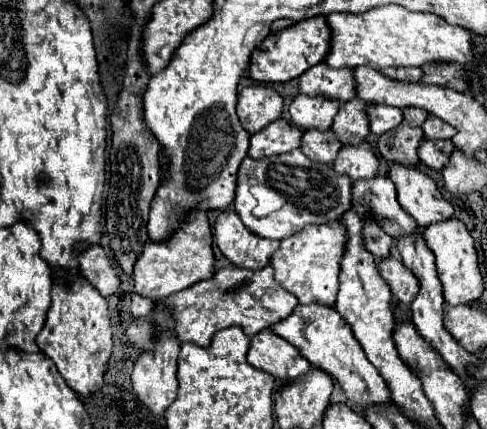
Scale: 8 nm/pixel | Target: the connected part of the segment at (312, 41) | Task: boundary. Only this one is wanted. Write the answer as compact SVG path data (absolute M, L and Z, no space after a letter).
M314 16L296 22L286 30L270 34L262 42L262 46L254 50L248 76L256 82L288 82L292 78L298 78L304 70L308 70L308 66L324 62L326 56L330 54L330 44L332 44L332 30L328 26L326 16Z

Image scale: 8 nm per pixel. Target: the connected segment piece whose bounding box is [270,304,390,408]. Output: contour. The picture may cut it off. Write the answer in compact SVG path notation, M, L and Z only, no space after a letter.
M298 304L288 318L284 318L282 322L276 322L274 326L270 326L270 330L274 330L278 336L288 340L292 346L296 346L300 354L304 354L316 368L322 368L324 372L332 374L354 404L366 408L370 404L390 402L390 390L386 382L366 358L348 322L332 306Z

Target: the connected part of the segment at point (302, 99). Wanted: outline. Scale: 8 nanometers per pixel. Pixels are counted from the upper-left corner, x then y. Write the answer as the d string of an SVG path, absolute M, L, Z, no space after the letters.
M296 96L290 104L290 116L292 122L302 130L328 130L334 122L334 116L338 114L340 104L336 100L328 100L322 96L310 98L310 96Z

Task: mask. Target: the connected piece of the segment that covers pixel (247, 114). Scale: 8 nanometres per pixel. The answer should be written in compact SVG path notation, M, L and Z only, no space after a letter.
M246 86L238 94L238 118L250 134L282 116L282 96L268 86Z

